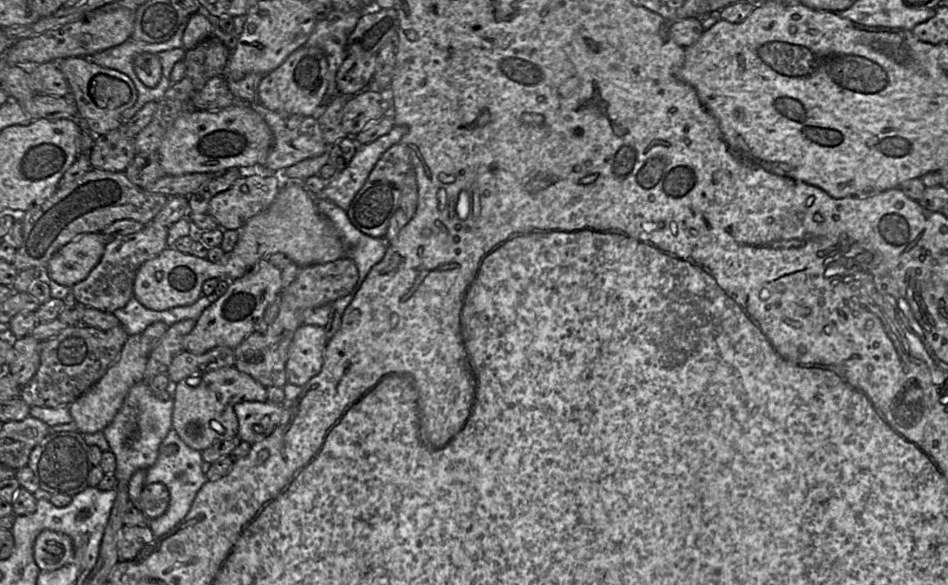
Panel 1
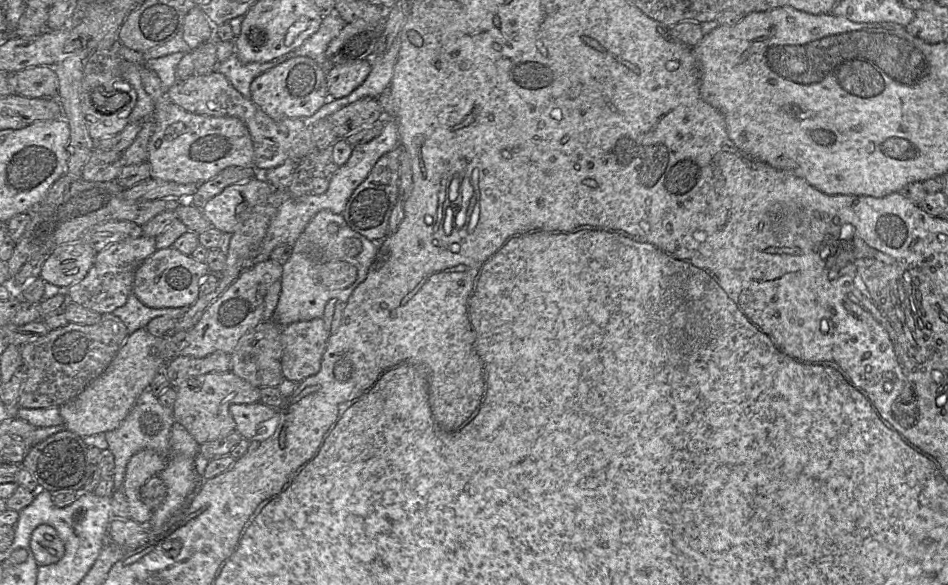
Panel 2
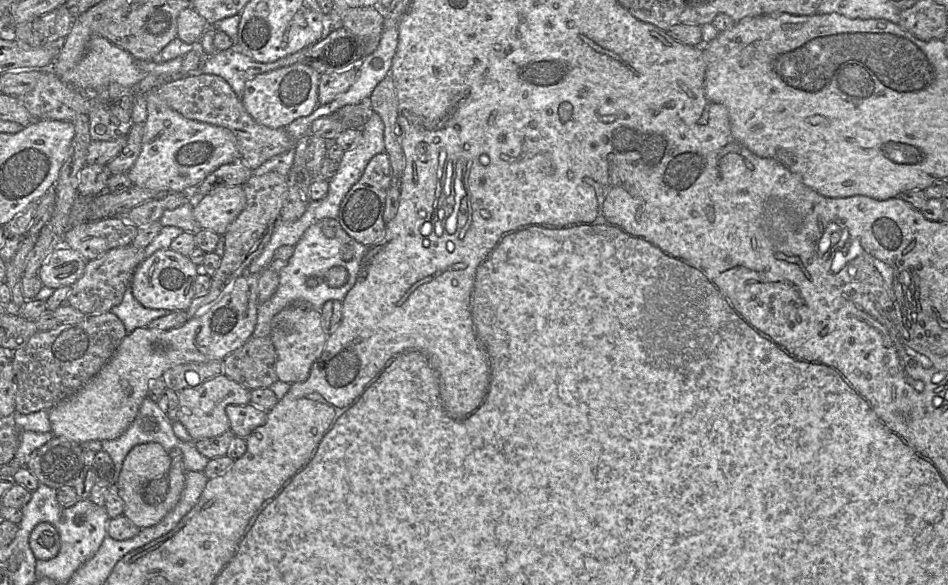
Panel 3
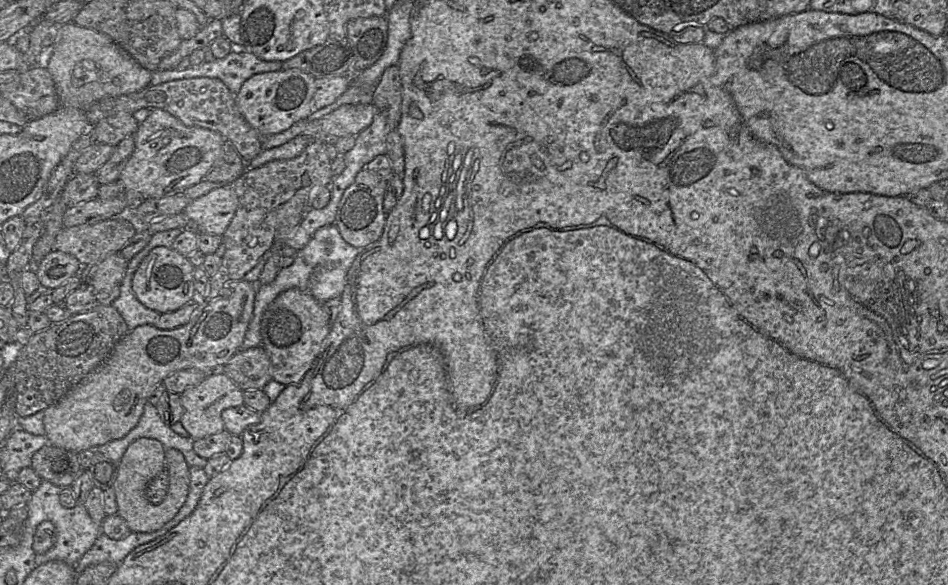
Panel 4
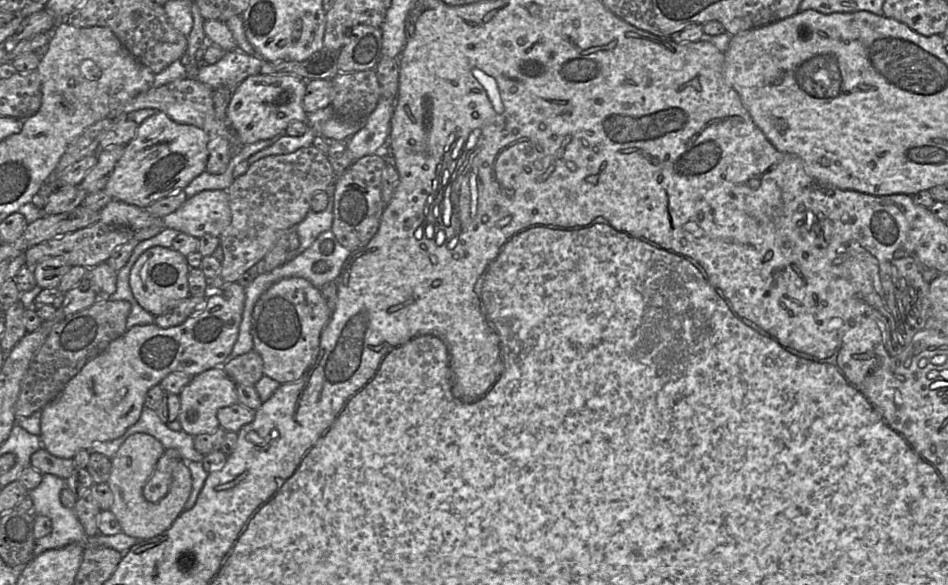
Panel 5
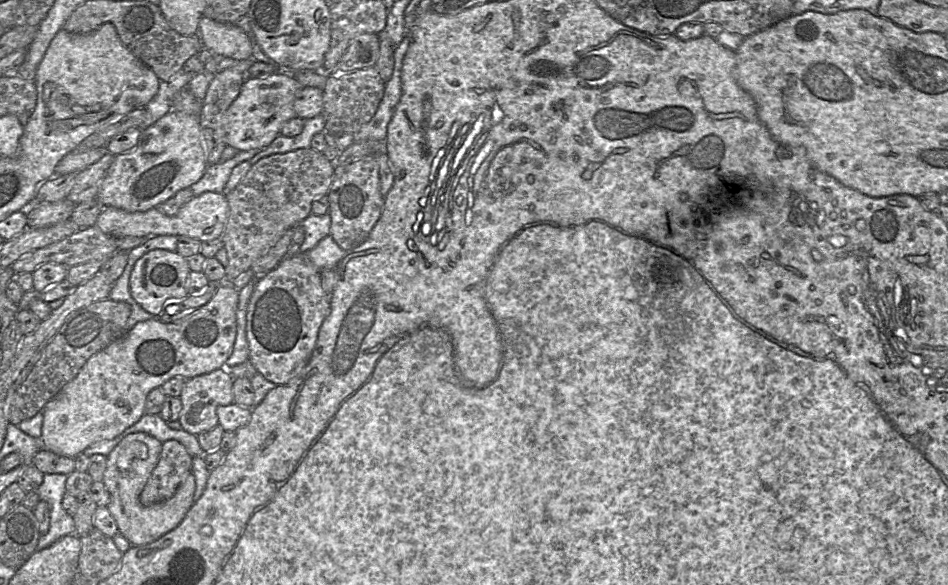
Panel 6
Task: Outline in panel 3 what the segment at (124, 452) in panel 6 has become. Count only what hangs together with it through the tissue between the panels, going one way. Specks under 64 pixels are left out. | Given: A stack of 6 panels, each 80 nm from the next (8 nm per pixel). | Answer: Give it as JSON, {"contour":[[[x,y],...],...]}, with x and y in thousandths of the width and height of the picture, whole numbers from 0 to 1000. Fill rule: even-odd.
{"contour":[[[155,756],[141,762],[133,778],[127,809],[124,812],[122,831],[127,850],[131,858],[130,880],[139,891],[147,904],[159,901],[168,894],[188,860],[196,827],[196,802],[193,790],[193,776],[189,766],[182,766],[178,774],[166,756]],[[176,814],[177,839],[174,853],[166,862],[158,863],[152,855],[152,839],[154,829],[161,819]]]}

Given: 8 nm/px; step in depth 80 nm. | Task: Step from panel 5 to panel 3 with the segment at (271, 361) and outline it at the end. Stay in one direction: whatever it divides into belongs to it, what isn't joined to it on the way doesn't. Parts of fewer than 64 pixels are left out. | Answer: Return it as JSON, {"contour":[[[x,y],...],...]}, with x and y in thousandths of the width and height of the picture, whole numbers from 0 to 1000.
{"contour":[[[306,521],[288,542],[285,576],[292,605],[291,641],[294,650],[307,656],[324,648],[330,621],[341,600],[345,569],[336,530],[321,521]]]}

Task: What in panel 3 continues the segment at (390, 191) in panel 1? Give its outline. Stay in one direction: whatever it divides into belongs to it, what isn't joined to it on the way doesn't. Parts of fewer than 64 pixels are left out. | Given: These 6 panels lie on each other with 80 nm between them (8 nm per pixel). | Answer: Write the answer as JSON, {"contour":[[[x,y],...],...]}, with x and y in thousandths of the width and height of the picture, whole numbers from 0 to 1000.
{"contour":[[[407,260],[400,262],[389,275],[379,309],[371,318],[362,338],[355,376],[362,393],[374,412],[385,421],[392,421],[405,405],[407,335],[415,311],[416,301],[410,267]]]}

